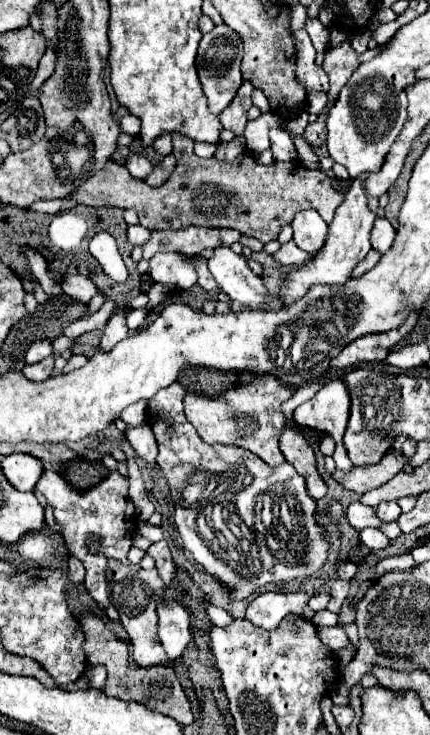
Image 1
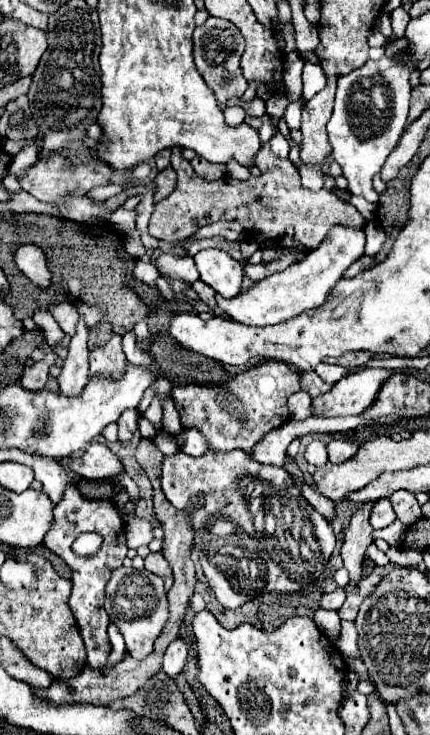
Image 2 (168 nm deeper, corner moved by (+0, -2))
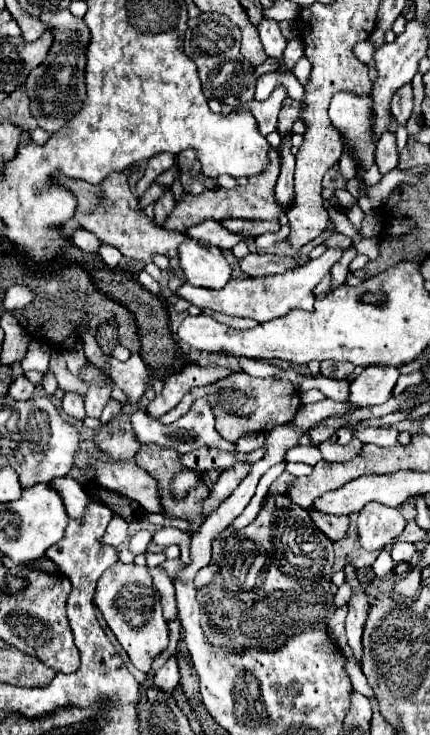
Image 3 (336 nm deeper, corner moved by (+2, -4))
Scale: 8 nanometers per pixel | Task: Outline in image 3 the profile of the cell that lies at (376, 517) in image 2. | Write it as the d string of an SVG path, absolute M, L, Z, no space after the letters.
M367 504L359 512L359 544L365 550L379 550L397 538L405 528L405 520L399 508L387 508L383 504Z

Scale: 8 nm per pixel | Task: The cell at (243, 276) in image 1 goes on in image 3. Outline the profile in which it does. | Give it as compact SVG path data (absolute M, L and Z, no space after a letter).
M191 240L179 246L179 260L185 278L193 286L221 290L231 280L231 268L219 248Z

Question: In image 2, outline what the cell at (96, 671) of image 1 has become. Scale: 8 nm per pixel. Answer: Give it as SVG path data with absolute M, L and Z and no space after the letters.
M113 623L109 624L107 634L112 646L111 654L109 655L109 662L107 664L109 667L114 666L123 660L126 648L123 636Z

